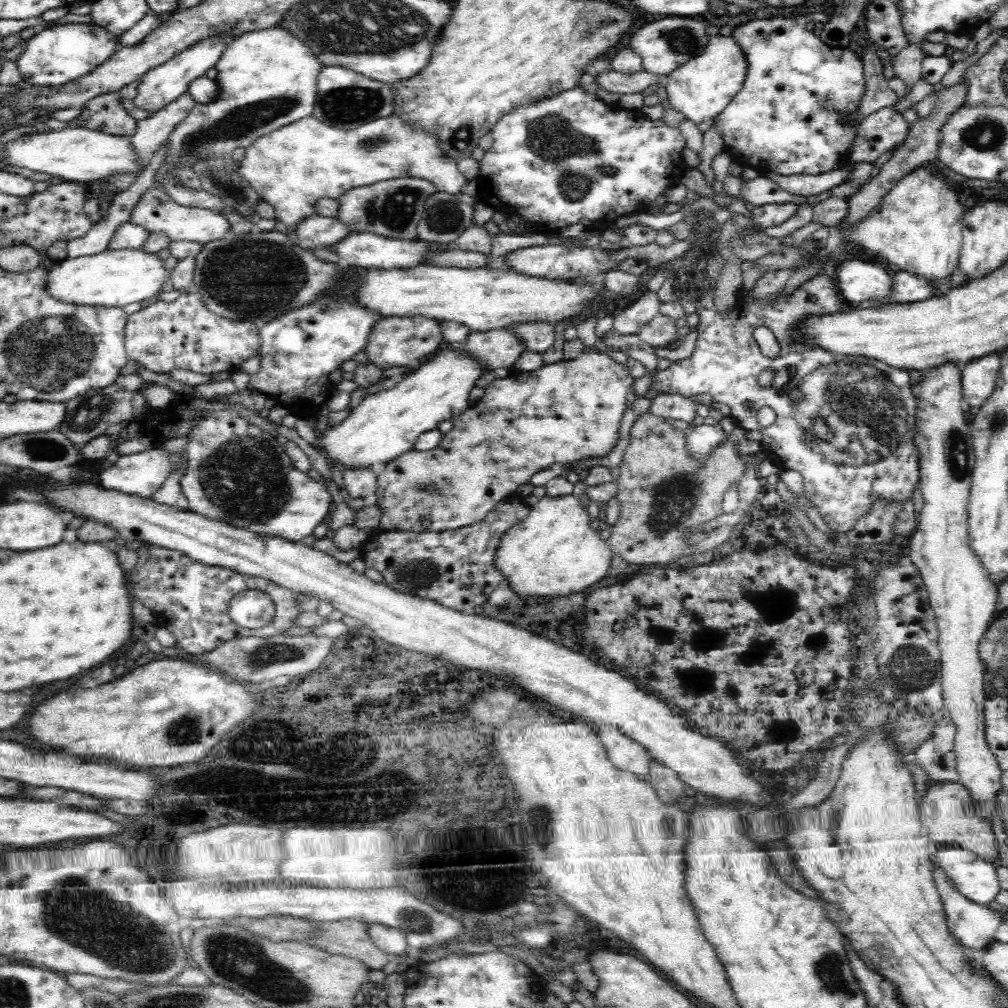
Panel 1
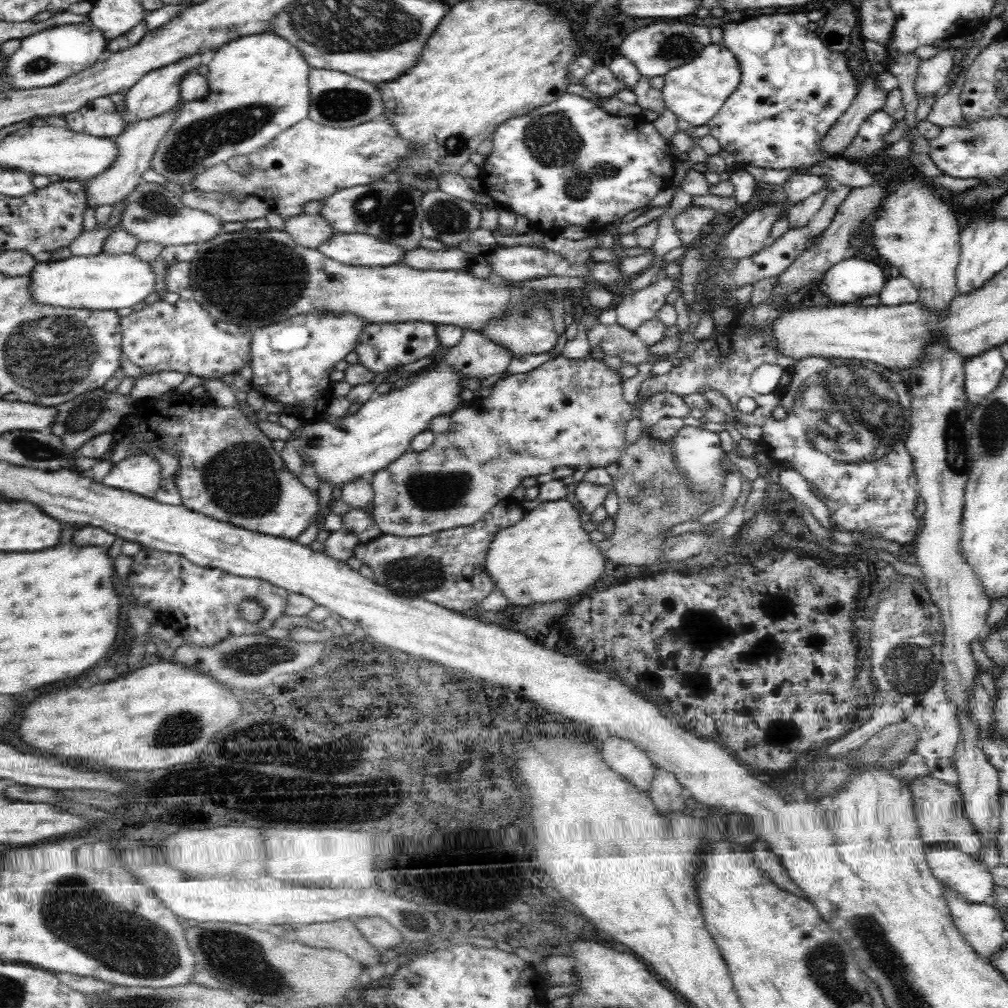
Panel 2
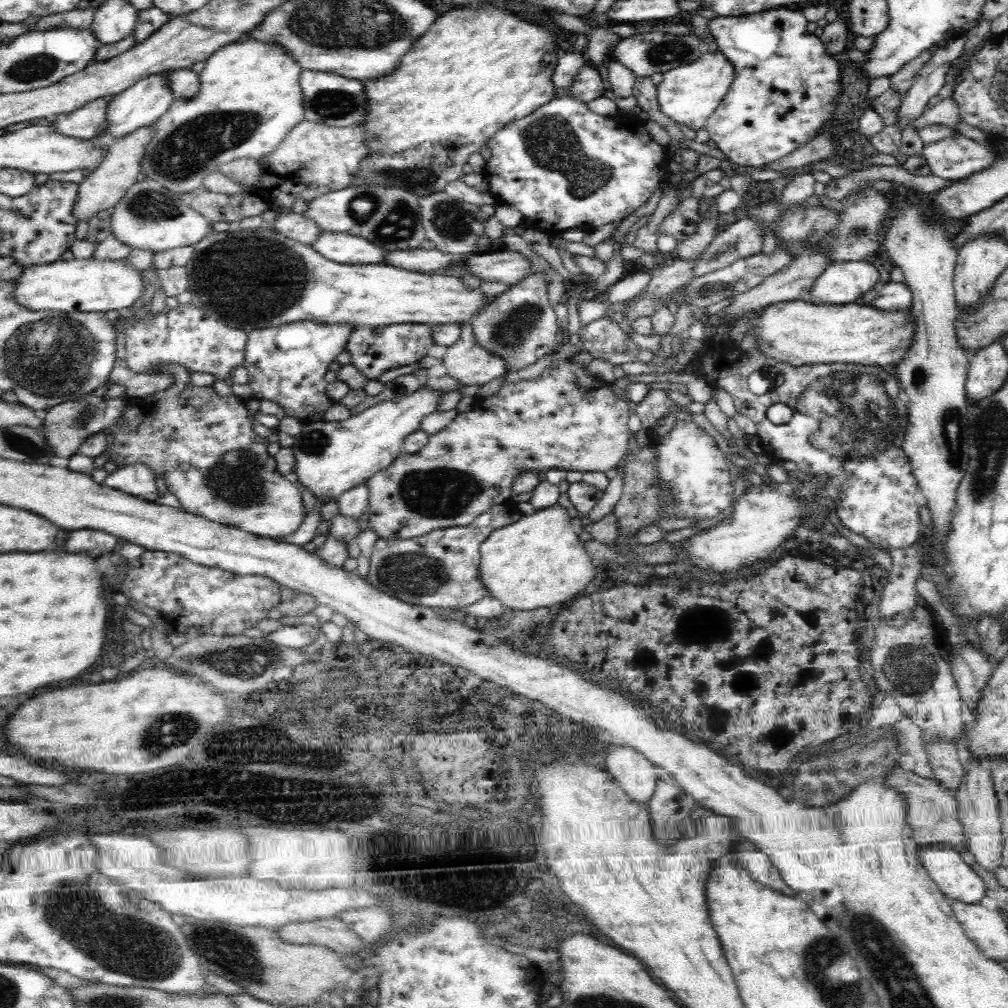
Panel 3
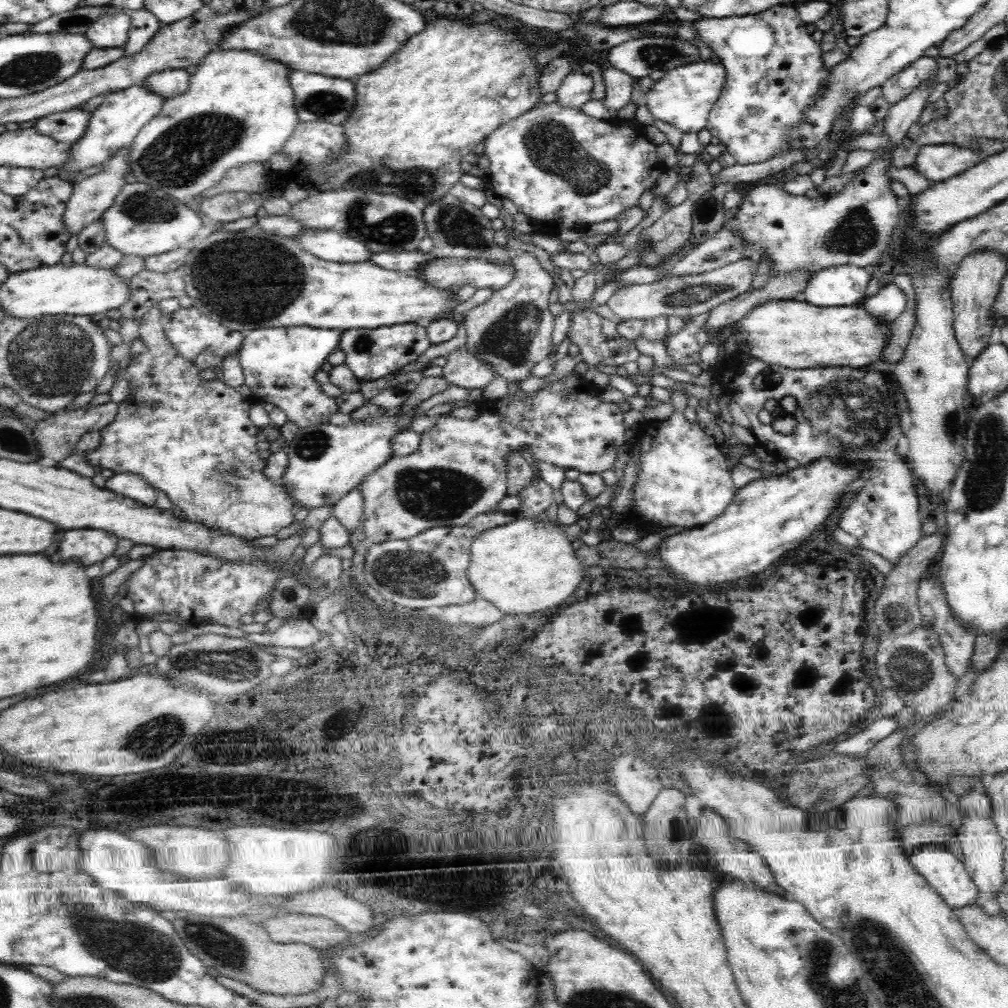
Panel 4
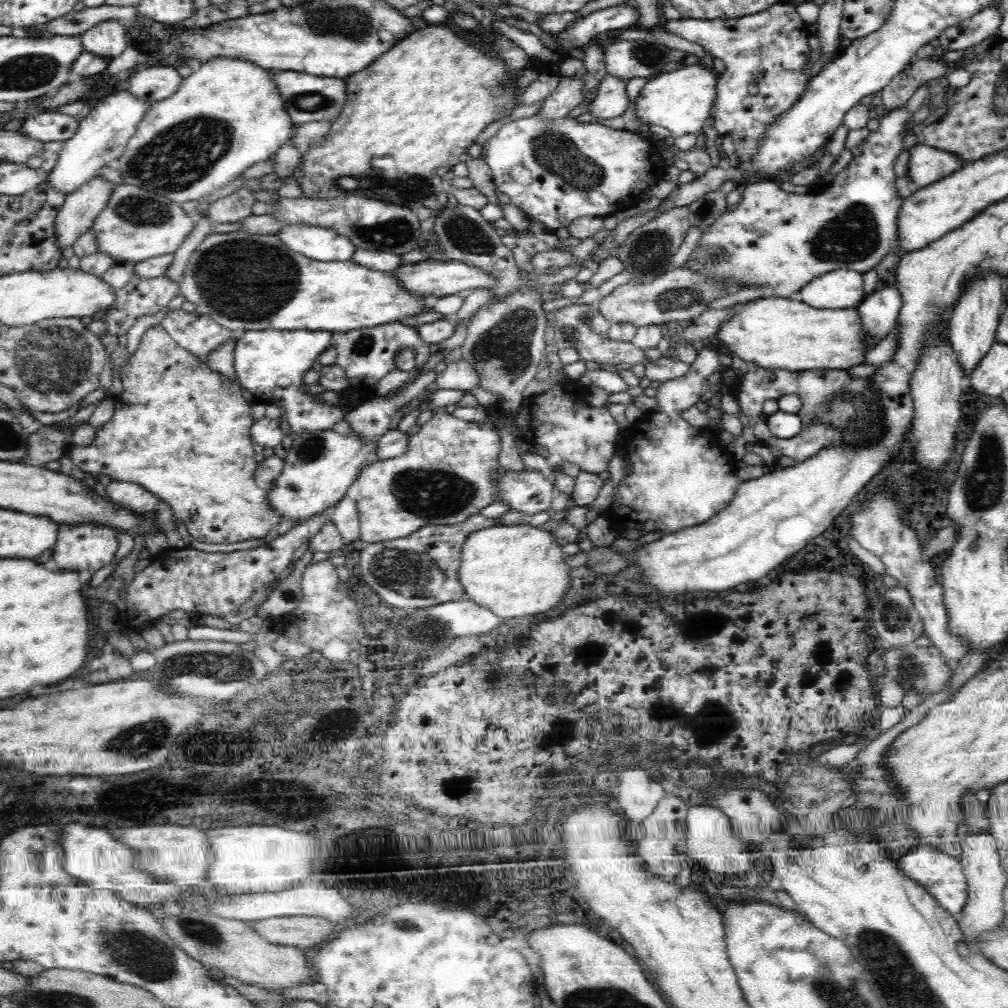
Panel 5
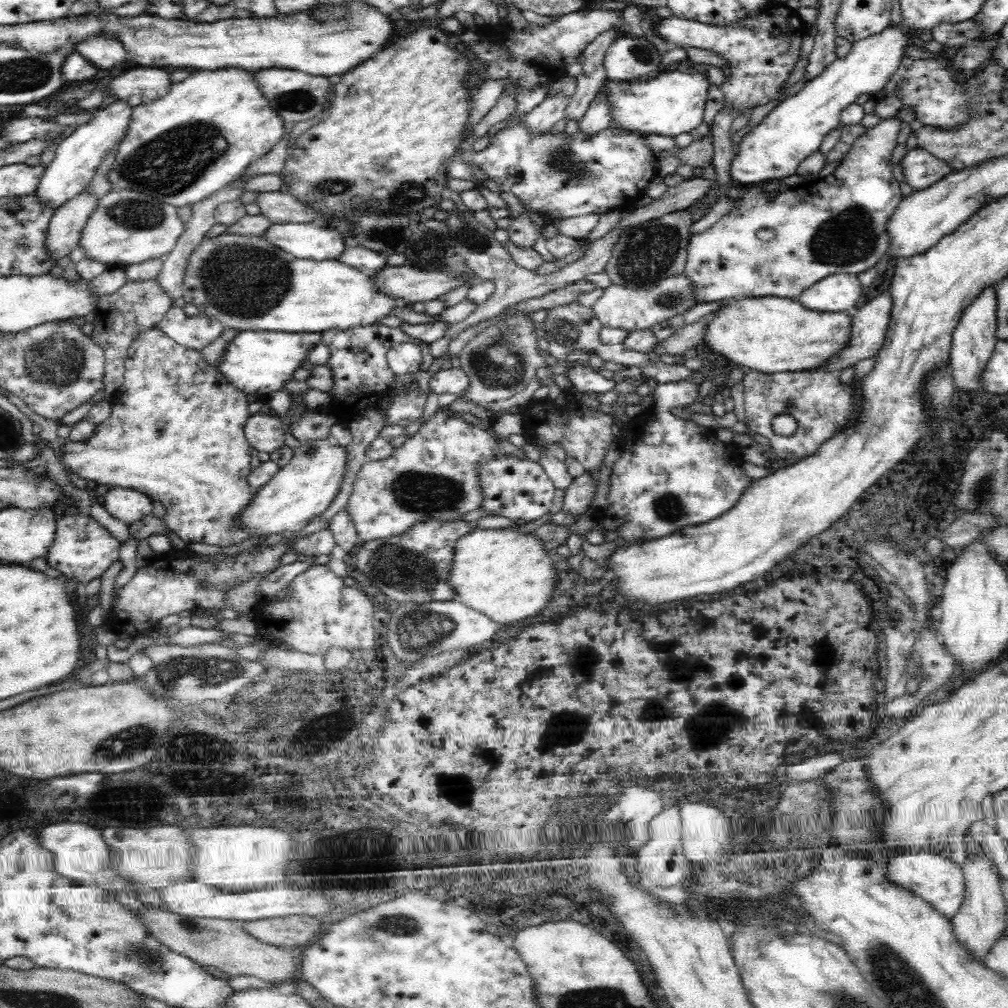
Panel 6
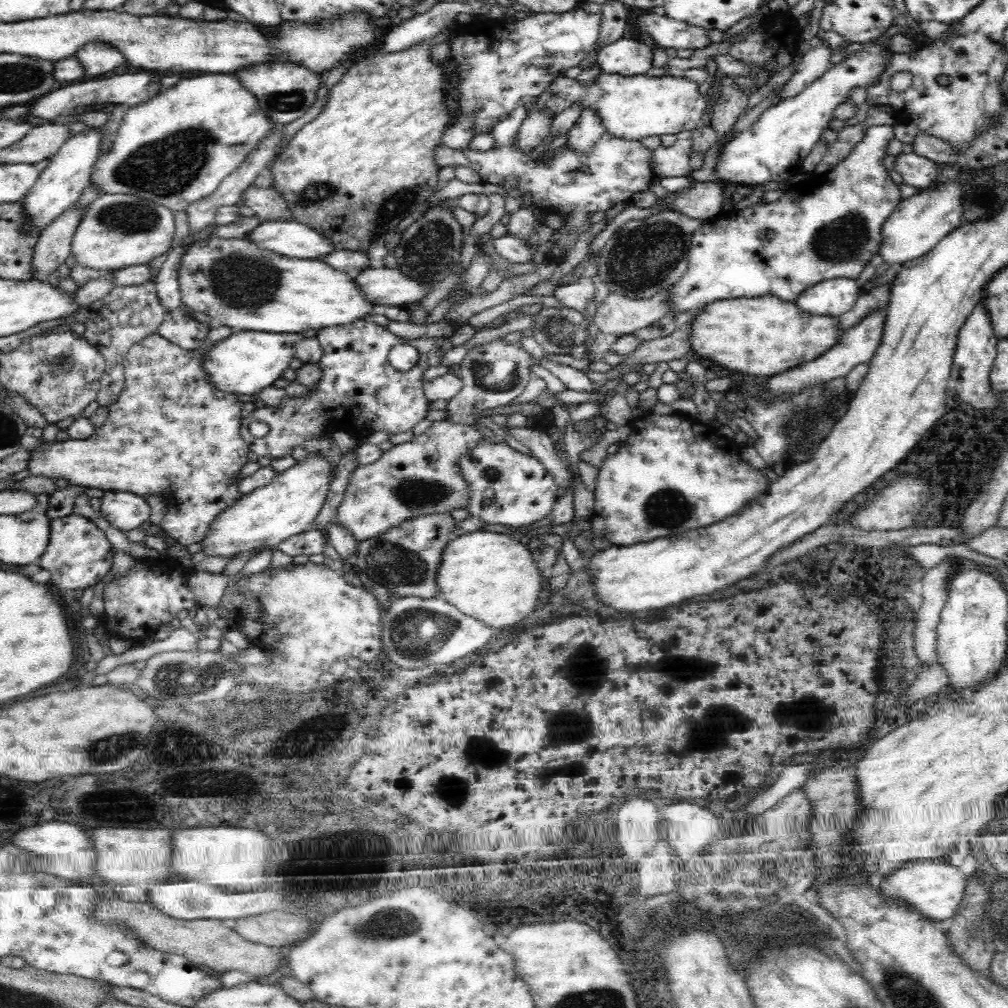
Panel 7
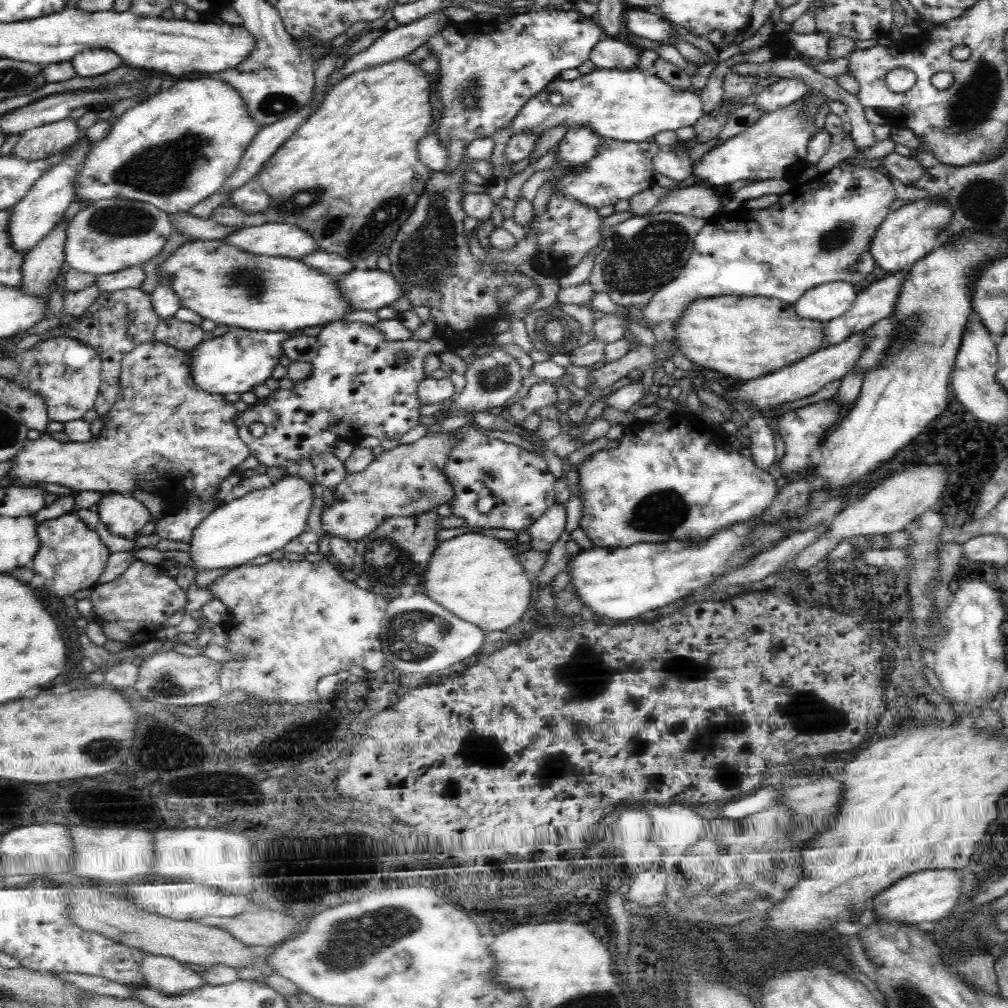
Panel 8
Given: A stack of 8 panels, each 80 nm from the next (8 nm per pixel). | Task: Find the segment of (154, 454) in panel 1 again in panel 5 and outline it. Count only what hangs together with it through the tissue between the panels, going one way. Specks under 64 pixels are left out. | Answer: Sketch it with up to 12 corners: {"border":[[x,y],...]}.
{"border":[[114,479],[112,504],[136,515],[156,511],[158,497],[136,483]]}

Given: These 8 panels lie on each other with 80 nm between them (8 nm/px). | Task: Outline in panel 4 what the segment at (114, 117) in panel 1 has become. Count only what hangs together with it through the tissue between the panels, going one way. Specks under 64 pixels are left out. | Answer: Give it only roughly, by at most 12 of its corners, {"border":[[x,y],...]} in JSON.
{"border":[[72,109],[34,120],[57,141],[78,140],[90,113]]}

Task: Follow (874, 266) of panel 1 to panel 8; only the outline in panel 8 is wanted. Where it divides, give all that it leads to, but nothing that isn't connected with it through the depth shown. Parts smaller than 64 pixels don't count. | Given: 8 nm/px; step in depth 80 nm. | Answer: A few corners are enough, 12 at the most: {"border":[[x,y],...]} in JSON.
{"border":[[852,284],[807,290],[793,307],[799,317],[826,324],[856,296]]}

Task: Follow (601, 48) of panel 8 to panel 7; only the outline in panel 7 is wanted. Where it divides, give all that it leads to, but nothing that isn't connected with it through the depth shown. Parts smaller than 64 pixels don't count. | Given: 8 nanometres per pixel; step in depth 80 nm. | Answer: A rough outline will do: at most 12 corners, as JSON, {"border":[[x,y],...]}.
{"border":[[634,35],[593,53],[608,75],[645,75],[652,51]]}

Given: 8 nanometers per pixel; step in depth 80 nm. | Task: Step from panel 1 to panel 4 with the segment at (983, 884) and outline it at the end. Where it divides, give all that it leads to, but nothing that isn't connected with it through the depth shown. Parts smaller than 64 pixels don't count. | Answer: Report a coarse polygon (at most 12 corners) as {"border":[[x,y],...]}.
{"border":[[934,844],[910,855],[912,868],[953,911],[975,902],[975,881]]}

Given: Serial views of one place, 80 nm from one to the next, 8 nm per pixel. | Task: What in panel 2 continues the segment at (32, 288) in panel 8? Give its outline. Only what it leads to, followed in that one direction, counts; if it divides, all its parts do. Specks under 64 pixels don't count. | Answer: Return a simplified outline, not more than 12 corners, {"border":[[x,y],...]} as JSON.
{"border":[[174,108],[116,136],[119,154],[83,181],[86,208],[114,206],[141,183]]}

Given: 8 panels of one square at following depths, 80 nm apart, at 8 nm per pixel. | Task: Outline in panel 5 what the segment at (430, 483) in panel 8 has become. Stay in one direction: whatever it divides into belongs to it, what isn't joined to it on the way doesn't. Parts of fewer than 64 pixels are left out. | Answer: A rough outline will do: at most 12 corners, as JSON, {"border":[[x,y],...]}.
{"border":[[434,408],[355,478],[365,543],[496,501],[498,428]]}

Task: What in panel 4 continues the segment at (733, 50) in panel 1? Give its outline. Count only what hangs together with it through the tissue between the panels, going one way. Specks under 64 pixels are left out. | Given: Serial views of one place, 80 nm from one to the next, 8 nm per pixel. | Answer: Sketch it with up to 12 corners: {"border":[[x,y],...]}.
{"border":[[724,65],[666,71],[644,92],[656,121],[700,132],[723,90]]}

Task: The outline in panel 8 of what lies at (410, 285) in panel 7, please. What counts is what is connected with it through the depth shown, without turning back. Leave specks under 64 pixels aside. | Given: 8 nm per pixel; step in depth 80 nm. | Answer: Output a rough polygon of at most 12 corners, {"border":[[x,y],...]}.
{"border":[[364,267],[338,279],[351,311],[402,298],[389,272]]}

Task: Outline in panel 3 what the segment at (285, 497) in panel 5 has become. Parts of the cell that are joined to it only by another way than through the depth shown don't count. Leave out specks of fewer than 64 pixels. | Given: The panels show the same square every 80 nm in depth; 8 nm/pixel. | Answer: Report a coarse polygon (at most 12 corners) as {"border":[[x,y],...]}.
{"border":[[442,394],[303,424],[294,482],[335,501],[384,470]]}

